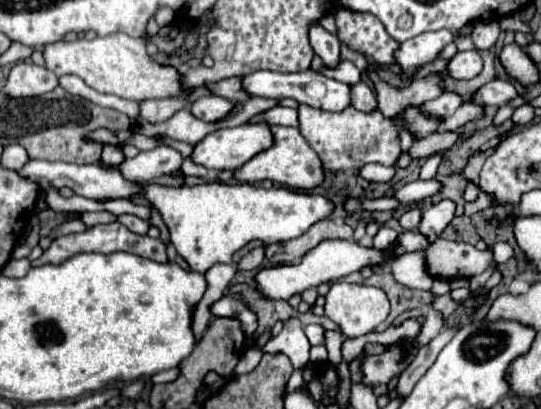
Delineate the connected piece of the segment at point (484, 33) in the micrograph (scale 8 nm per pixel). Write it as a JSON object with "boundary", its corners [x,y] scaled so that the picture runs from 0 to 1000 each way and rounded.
{"boundary":[[[889,51],[878,61],[871,95],[882,120],[908,120],[915,110],[922,81],[926,81],[926,66],[919,51]]]}

